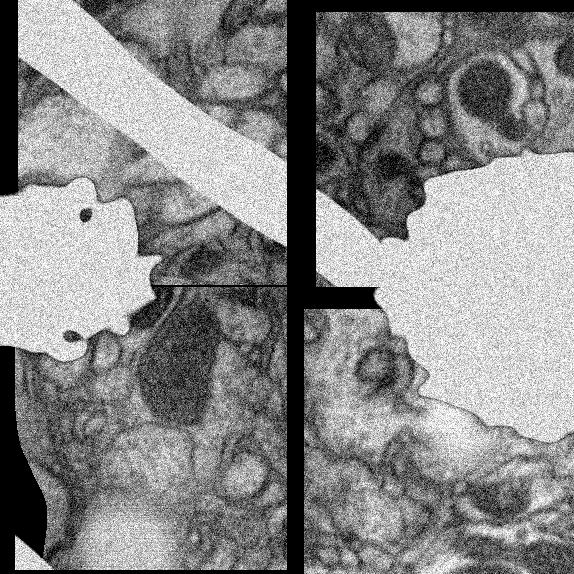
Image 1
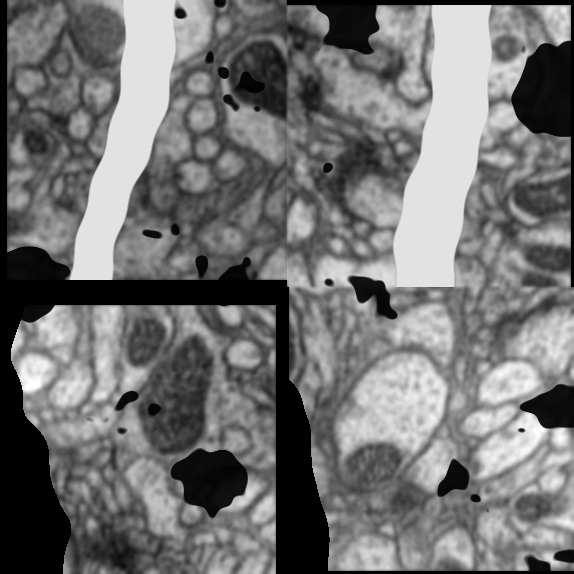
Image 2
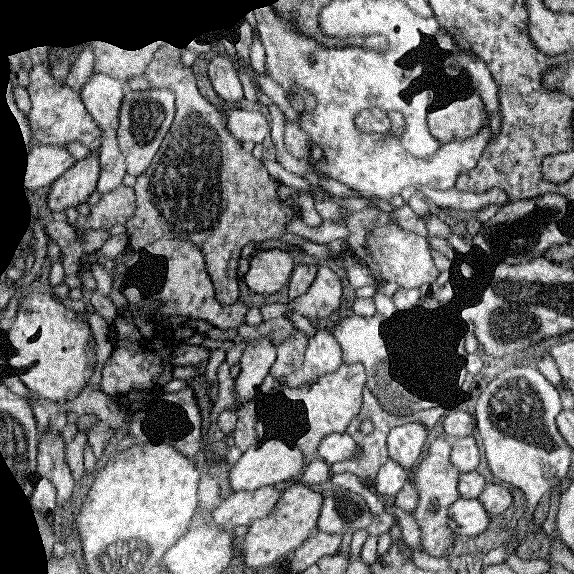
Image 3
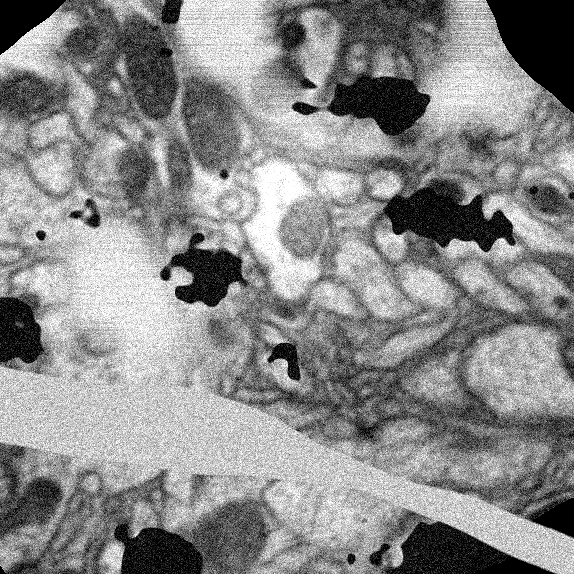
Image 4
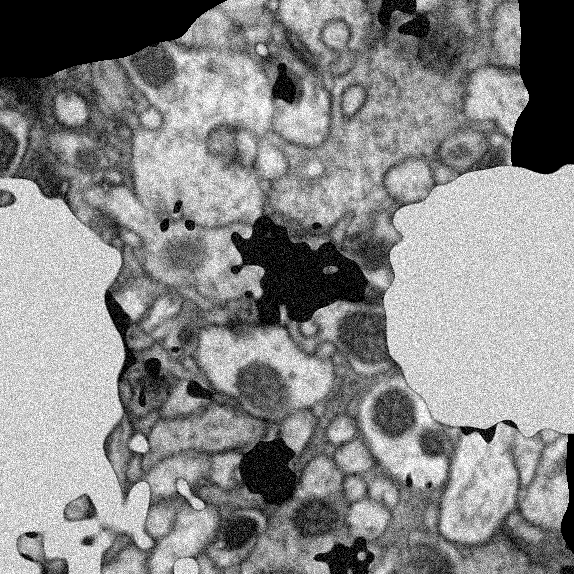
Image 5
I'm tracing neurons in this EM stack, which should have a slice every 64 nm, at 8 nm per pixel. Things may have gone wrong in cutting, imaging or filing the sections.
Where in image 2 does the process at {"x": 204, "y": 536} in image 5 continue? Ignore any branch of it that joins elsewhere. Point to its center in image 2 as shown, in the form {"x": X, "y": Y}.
{"x": 508, "y": 448}

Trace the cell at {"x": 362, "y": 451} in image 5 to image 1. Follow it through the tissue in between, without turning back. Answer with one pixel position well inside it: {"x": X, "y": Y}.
{"x": 432, "y": 124}

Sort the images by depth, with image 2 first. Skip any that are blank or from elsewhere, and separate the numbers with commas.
2, 3, 1, 4, 5

